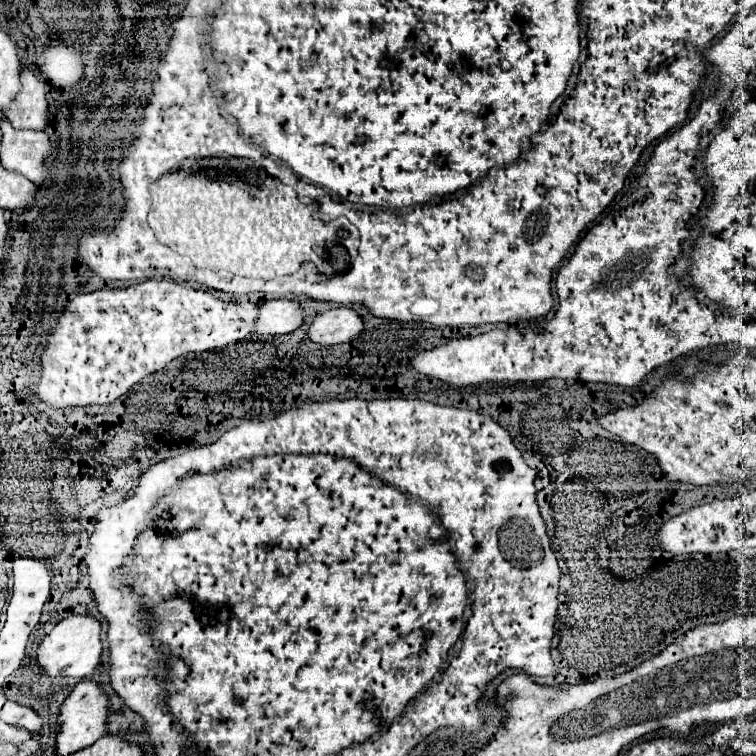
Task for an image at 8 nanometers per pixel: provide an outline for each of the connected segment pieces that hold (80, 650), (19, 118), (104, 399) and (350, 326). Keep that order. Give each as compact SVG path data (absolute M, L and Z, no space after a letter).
M70 616L54 626L54 630L40 642L36 650L36 668L48 676L88 678L100 666L102 640L100 622L90 616Z
M24 66L20 70L20 82L22 82L22 90L2 112L4 118L8 118L8 122L14 124L14 128L48 130L50 108L48 108L46 94L50 86Z
M146 280L142 284L118 290L104 288L74 296L64 306L40 356L42 376L36 384L34 398L48 404L50 408L112 404L142 378L160 372L178 356L184 356L188 352L216 350L244 340L252 330L252 320L256 320L256 308L258 304L252 302L222 302L210 292L158 280Z
M346 306L332 308L314 318L306 338L320 346L342 344L356 338L362 332L362 318Z

